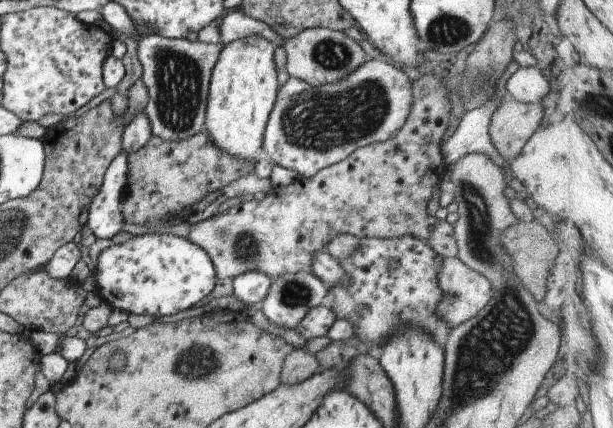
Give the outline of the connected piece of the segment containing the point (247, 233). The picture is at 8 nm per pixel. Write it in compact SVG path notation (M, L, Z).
M437 73L424 76L419 80L413 80L411 84L411 110L401 126L401 130L389 140L376 145L367 145L353 150L347 158L343 158L331 166L327 166L317 174L329 174L327 184L319 184L317 192L311 192L305 188L305 182L293 180L289 186L274 186L265 193L265 198L260 201L251 197L230 202L210 217L191 224L191 230L186 238L199 248L203 248L213 265L216 278L225 280L233 278L251 270L263 272L270 280L275 280L283 274L295 274L295 272L310 272L313 254L325 249L325 244L335 238L337 234L350 233L355 238L397 238L397 236L417 236L419 240L431 246L442 258L458 258L454 237L453 225L425 210L429 198L435 192L435 186L439 182L446 166L441 160L441 140L449 124L449 109L451 104L447 100L445 84Z

